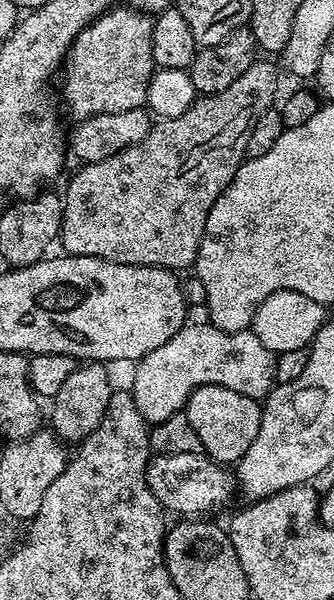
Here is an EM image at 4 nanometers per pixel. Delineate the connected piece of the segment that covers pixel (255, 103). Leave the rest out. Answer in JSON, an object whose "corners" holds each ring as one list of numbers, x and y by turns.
{"corners":[[257,58,256,62,250,65,250,69,246,69,246,73,242,73,242,77,238,77,238,81,234,81,234,85,222,89,222,93,202,95,196,98,190,105,190,109,186,109,186,113,182,113,182,117,160,119,138,145,122,149,122,153,114,153,114,157,110,157,106,161,83,164,79,168,81,171,69,181,68,188,62,191,64,220,60,226,58,236,59,246,64,246,63,250,70,255,98,257,99,259,105,259,111,263,121,263,122,265,164,267,167,271,173,273,180,273,183,267,191,268,198,257,198,249,206,229,206,217,210,217,210,209,214,205,214,201,218,201,220,194,230,185,230,181,236,176,241,163,244,162,247,156,248,138,252,132,253,125,258,121,258,117,262,117,262,113,273,110,274,104,277,102,276,86,280,83,280,75,276,72,275,65,267,63,264,59,267,58]]}

